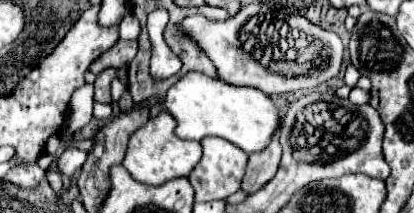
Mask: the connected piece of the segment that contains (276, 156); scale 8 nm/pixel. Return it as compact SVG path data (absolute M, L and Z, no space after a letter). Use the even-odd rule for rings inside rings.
M286 99L286 103L278 107L280 125L278 125L278 131L274 133L274 139L270 139L268 147L248 157L248 169L246 169L246 175L244 175L244 181L242 181L244 191L256 193L260 187L264 187L274 177L274 173L278 169L278 163L280 163L280 155L282 155L282 149L280 149L280 143L278 143L278 133L282 129L284 113L288 111L290 105L292 105L292 101Z

